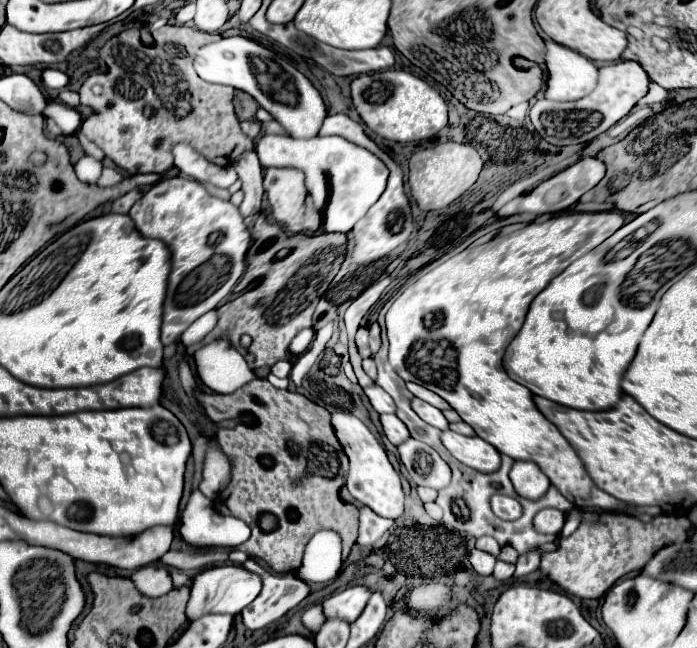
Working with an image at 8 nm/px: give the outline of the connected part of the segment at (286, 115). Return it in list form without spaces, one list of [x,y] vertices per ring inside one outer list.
[[[228,37],[204,45],[194,57],[194,69],[208,83],[230,85],[250,93],[294,139],[316,137],[326,117],[326,107],[316,87],[282,55],[246,37]]]

